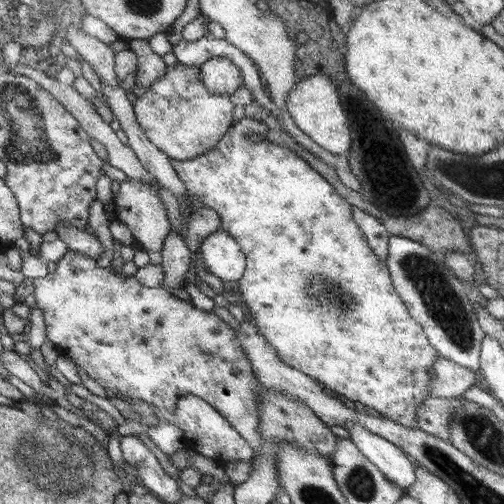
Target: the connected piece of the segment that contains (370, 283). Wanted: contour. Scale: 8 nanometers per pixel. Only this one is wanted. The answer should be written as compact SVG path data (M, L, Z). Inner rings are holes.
M245 116L230 127L230 130L218 141L214 148L187 161L171 159L170 165L176 169L180 182L186 185L188 194L196 195L202 200L204 206L213 208L215 212L218 212L221 219L220 228L236 239L236 242L240 245L240 250L245 254L246 268L242 278L238 280L237 294L241 301L245 302L247 310L251 310L252 316L254 316L252 323L254 323L256 331L274 347L274 353L290 367L312 377L316 383L322 385L322 388L328 392L336 392L336 394L345 396L346 399L350 399L354 403L360 402L378 411L380 416L392 420L395 424L400 424L405 428L418 428L416 412L418 408L421 408L423 401L432 395L432 392L430 392L432 378L428 376L428 369L434 366L436 359L438 359L437 350L429 343L424 329L412 318L408 308L396 292L386 261L380 260L376 256L374 250L370 248L362 229L356 225L352 217L351 204L348 204L348 201L344 200L334 186L316 172L316 169L312 168L306 160L302 160L290 148L274 144L268 138L264 139L268 130L270 128L264 122ZM254 134L258 134L262 138L253 142L250 140L250 136L254 136Z

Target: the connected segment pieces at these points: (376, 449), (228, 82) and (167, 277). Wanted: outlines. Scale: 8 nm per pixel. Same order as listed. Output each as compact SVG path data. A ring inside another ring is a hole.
M347 423L343 428L350 433L351 442L387 480L404 490L416 483L416 468L400 448L362 426Z
M224 56L210 58L199 70L201 82L212 94L231 95L242 86L244 74Z
M170 231L164 241L162 252L164 279L162 288L167 291L172 288L183 288L186 284L186 273L192 265L192 253L186 247L184 237L178 231Z

